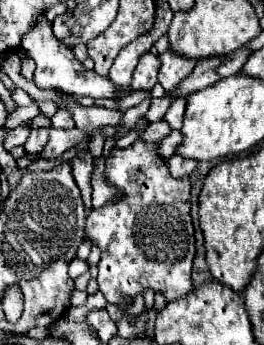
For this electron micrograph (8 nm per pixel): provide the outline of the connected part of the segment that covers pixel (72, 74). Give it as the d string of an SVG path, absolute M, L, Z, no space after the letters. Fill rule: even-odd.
M45 16L39 18L37 26L33 26L33 30L29 30L29 34L25 34L25 38L21 40L21 48L37 64L35 78L33 78L37 88L55 88L55 90L63 90L73 96L91 96L91 98L115 98L117 96L117 90L109 78L101 78L93 70L85 70L83 64L75 60L73 52L69 48L61 46L61 42L57 42L57 38L53 38L51 24L47 22Z

